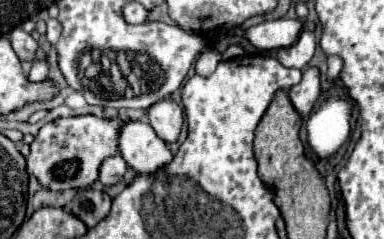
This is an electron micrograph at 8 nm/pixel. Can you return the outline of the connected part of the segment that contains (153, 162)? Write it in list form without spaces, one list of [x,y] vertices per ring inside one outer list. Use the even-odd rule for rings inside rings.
[[[131,120],[121,128],[119,152],[125,162],[143,176],[157,172],[157,168],[163,168],[173,160],[169,146],[153,132],[147,122],[139,120]]]

